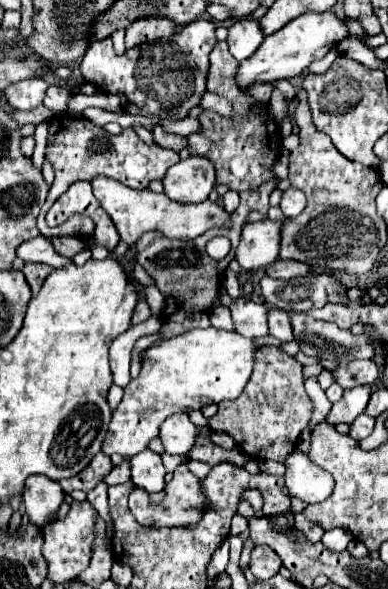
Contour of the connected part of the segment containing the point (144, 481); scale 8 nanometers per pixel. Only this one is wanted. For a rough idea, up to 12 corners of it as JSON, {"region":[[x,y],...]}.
{"region":[[146,449],[130,459],[130,481],[148,491],[164,489],[166,469]]}

